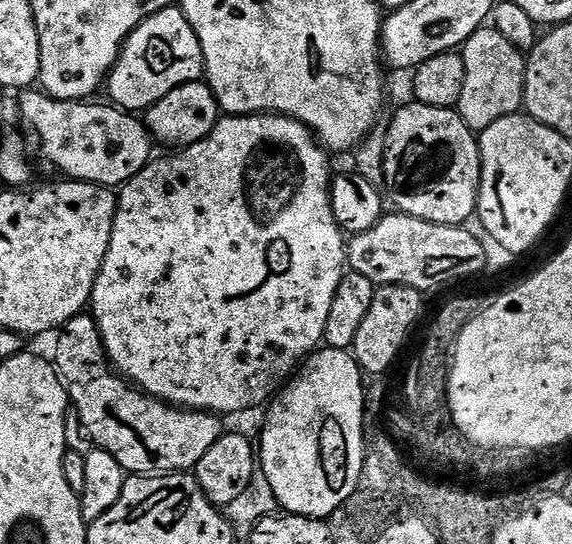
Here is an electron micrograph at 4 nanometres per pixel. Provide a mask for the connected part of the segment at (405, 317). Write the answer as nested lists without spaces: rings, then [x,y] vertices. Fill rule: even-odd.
[[[380,286],[372,296],[372,308],[368,308],[368,316],[364,316],[364,324],[360,324],[360,332],[356,332],[356,340],[352,347],[354,359],[358,367],[370,376],[382,376],[382,373],[393,364],[410,334],[410,329],[418,322],[422,314],[423,291],[411,286]]]

